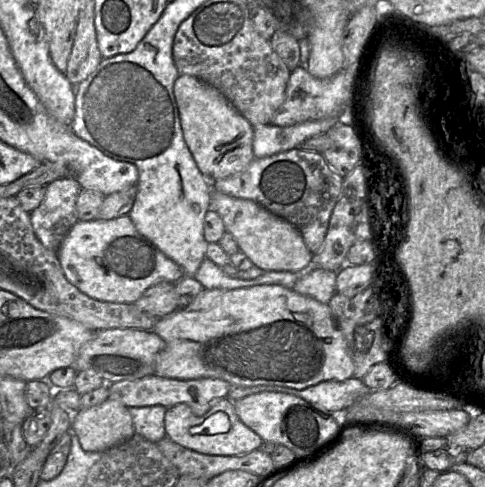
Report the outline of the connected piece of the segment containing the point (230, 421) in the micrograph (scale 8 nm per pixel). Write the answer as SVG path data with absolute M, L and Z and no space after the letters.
M229 398L215 400L202 416L196 416L187 404L167 408L165 414L166 436L177 444L207 455L236 456L259 448L262 439L245 426L236 414L234 401Z

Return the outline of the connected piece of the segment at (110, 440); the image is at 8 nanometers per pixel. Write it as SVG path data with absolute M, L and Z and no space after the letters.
M112 399L73 413L71 431L85 451L93 452L104 452L135 434L129 408Z

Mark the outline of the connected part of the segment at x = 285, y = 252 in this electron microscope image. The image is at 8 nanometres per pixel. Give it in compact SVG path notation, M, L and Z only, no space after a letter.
M212 189L211 209L223 220L225 230L236 239L242 251L254 266L263 271L304 272L312 266L312 253L299 230L288 221L274 215L258 203L235 198Z

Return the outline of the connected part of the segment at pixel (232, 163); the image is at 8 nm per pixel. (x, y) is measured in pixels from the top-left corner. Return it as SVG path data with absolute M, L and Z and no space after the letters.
M180 74L174 84L183 136L201 173L209 180L228 177L254 159L254 127L215 87L197 77Z

